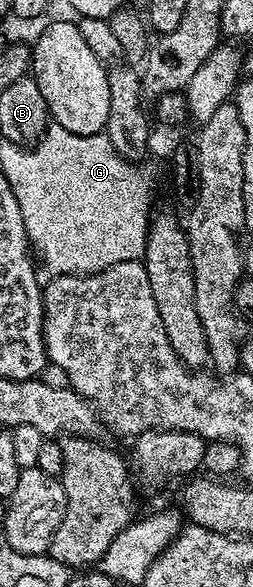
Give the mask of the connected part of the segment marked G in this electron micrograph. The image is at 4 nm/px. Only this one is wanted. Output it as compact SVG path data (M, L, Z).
M51 122L38 143L20 152L23 153L19 156L17 191L27 239L43 255L43 264L52 277L88 276L117 262L142 261L153 219L151 180L138 163L126 160L113 150L113 142L109 142L106 134L69 134L69 130Z

